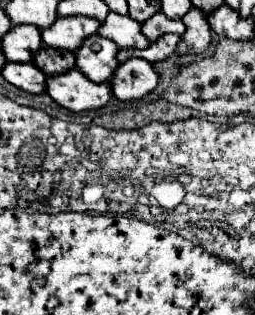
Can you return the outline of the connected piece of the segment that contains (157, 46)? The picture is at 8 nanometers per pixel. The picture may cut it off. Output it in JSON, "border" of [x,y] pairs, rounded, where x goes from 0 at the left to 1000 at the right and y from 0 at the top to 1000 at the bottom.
{"border":[[[659,105],[659,111],[635,111],[620,130],[596,130],[573,156],[463,156],[455,187],[494,194],[502,181],[549,181],[549,187],[573,187],[588,200],[612,200],[612,194],[635,194],[643,181],[675,175],[698,130],[706,130],[698,111]]]}

